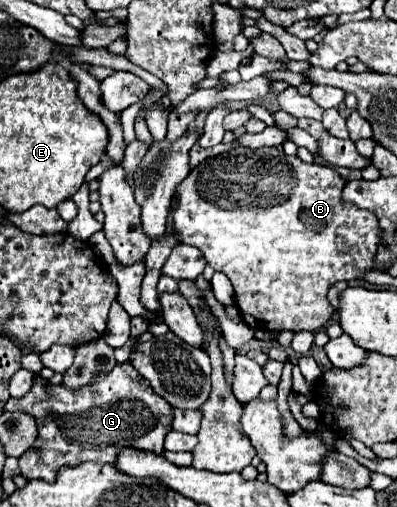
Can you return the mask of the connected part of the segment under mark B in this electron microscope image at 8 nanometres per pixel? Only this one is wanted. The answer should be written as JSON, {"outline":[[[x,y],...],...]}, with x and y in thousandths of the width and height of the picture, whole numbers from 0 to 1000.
{"outline":[[[605,290],[599,306],[594,302],[559,302],[549,310],[519,314],[509,318],[499,329],[489,329],[474,349],[443,369],[443,389],[433,396],[428,420],[438,432],[438,456],[448,456],[448,471],[453,479],[469,483],[489,483],[509,495],[514,511],[524,515],[524,523],[539,535],[564,538],[589,566],[589,594],[594,606],[605,609],[610,629],[620,633],[620,641],[640,653],[660,649],[660,653],[680,653],[680,657],[705,657],[705,653],[796,653],[806,649],[841,617],[841,606],[826,598],[821,578],[826,566],[846,554],[887,554],[887,550],[907,550],[912,535],[937,531],[942,519],[942,503],[947,503],[947,483],[952,483],[952,464],[957,464],[957,448],[947,428],[922,416],[922,412],[902,412],[882,400],[861,400],[861,369],[872,365],[872,357],[826,325],[806,325],[806,321],[766,321],[751,310],[730,310],[720,306],[705,290],[660,290],[660,294],[620,294]]]}

